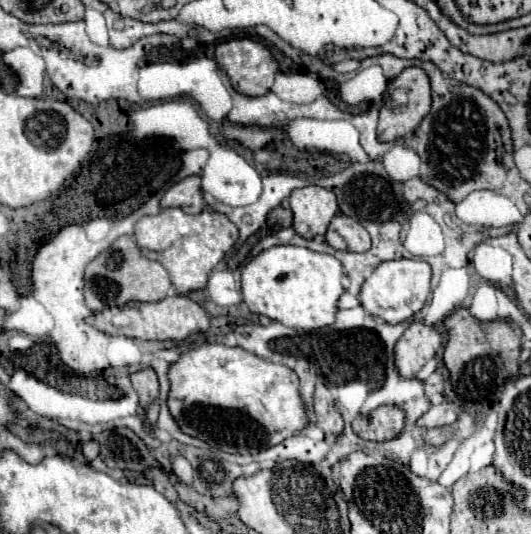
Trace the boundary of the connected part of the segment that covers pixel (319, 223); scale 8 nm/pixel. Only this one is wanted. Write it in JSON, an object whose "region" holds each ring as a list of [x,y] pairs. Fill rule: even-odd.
{"region":[[[317,185],[295,189],[289,197],[289,203],[293,211],[293,229],[303,239],[325,235],[329,221],[337,213],[335,195]]]}

